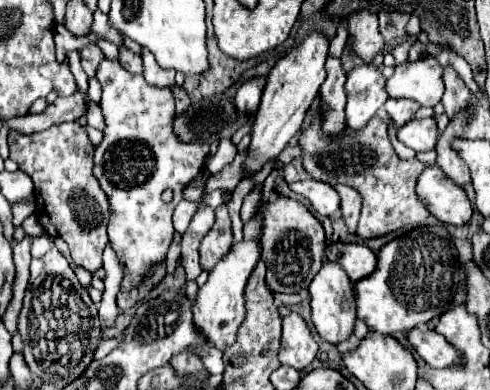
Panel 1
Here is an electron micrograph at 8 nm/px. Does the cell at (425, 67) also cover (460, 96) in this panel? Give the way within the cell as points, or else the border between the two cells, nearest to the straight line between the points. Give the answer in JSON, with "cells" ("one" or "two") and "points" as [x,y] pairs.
{"cells":"two","points":[[441,103],[442,96],[445,92],[445,84],[443,83],[443,73],[445,68]]}

